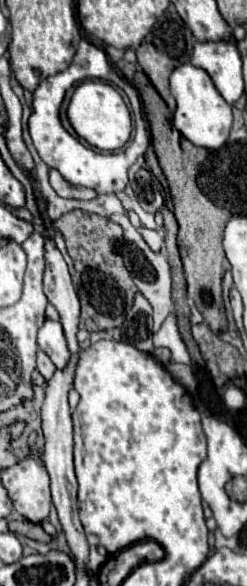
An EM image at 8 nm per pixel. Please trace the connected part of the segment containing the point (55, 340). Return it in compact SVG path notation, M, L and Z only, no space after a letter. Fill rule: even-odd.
M45 320L45 324L39 328L37 344L39 344L39 350L43 350L51 358L55 368L59 368L59 370L67 368L67 364L71 360L71 352L67 348L67 340L63 334L61 322Z

